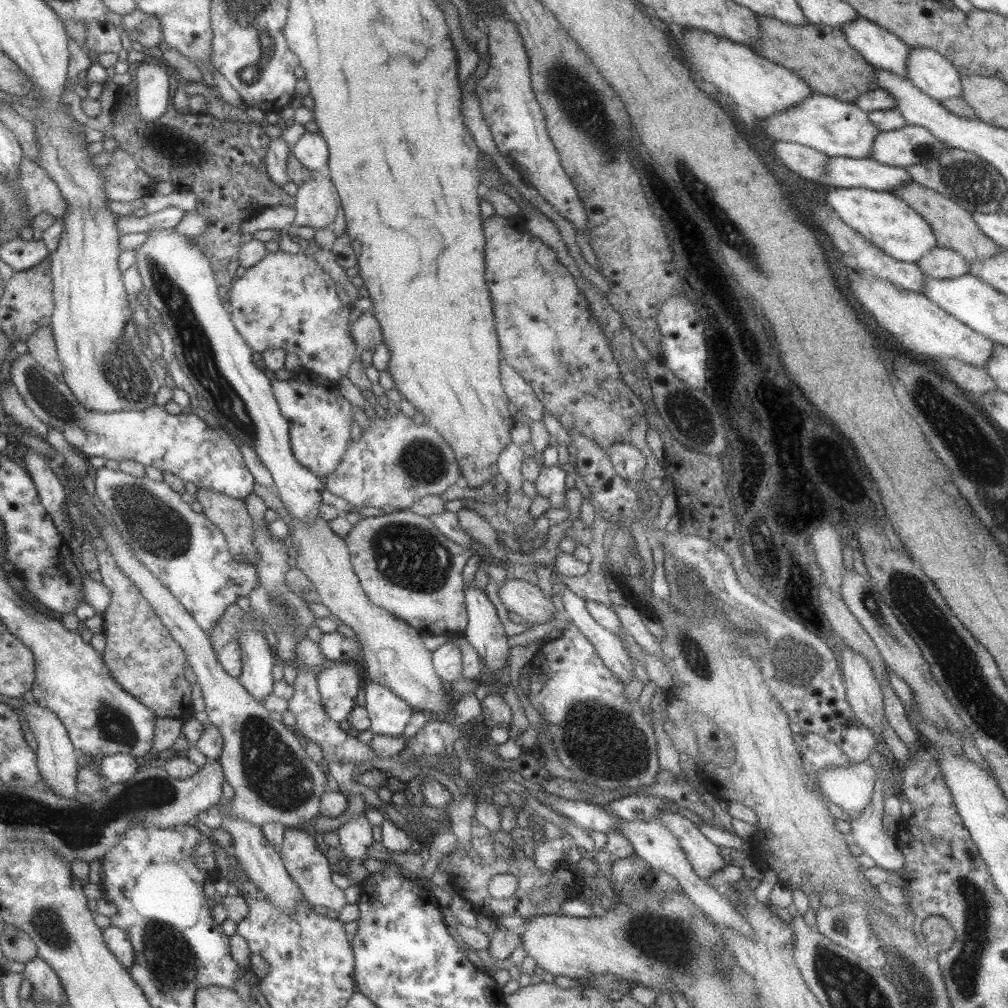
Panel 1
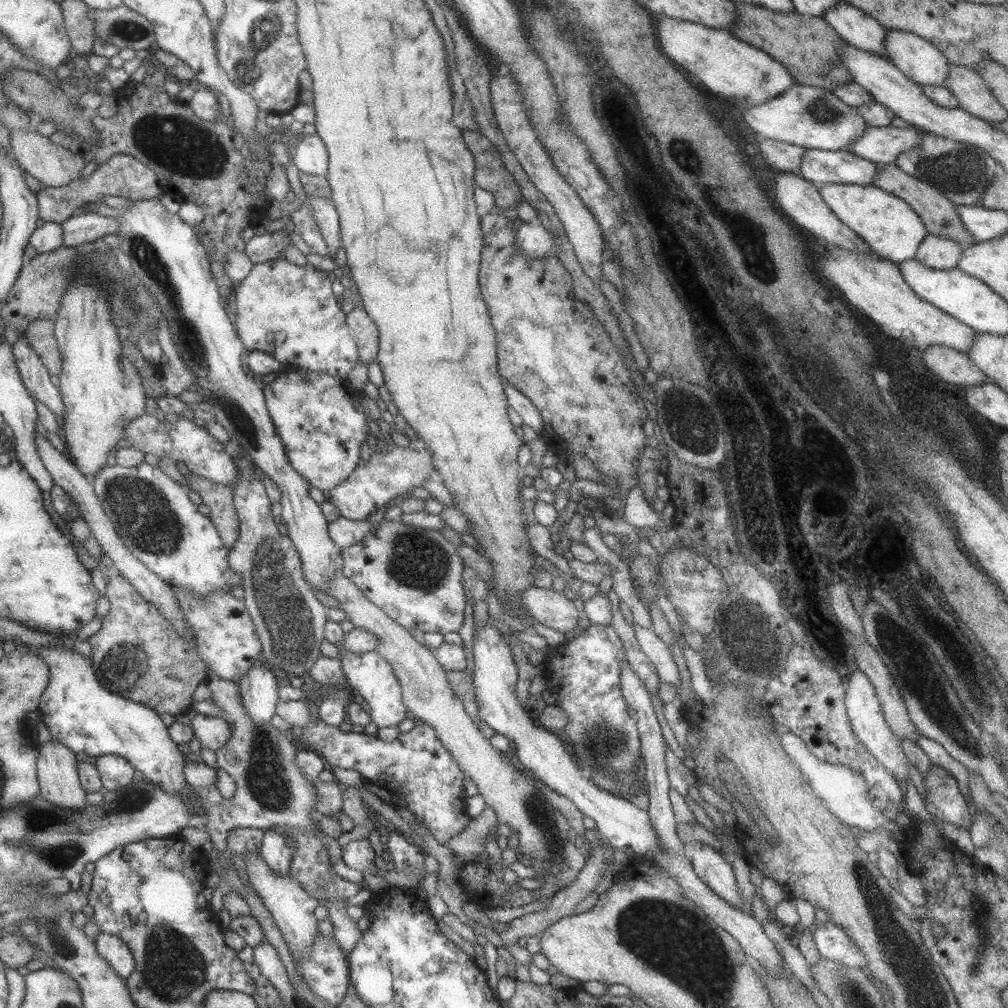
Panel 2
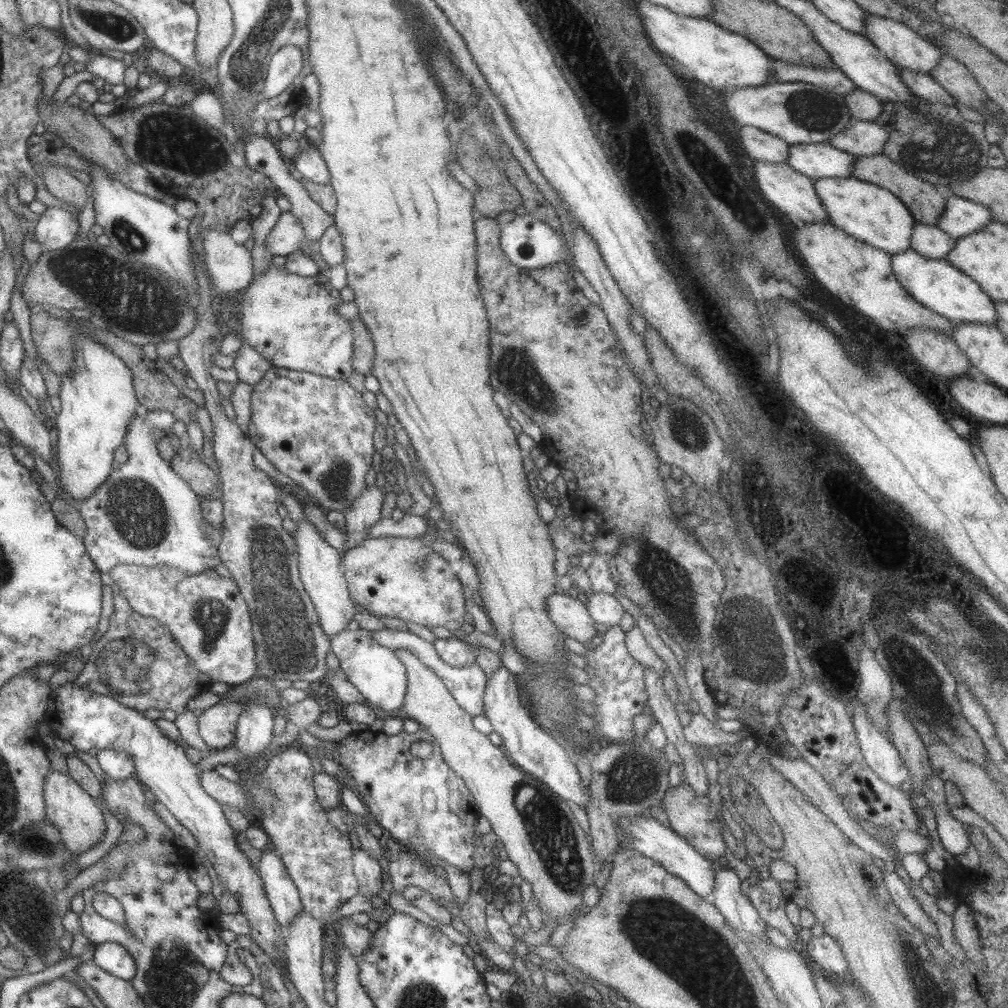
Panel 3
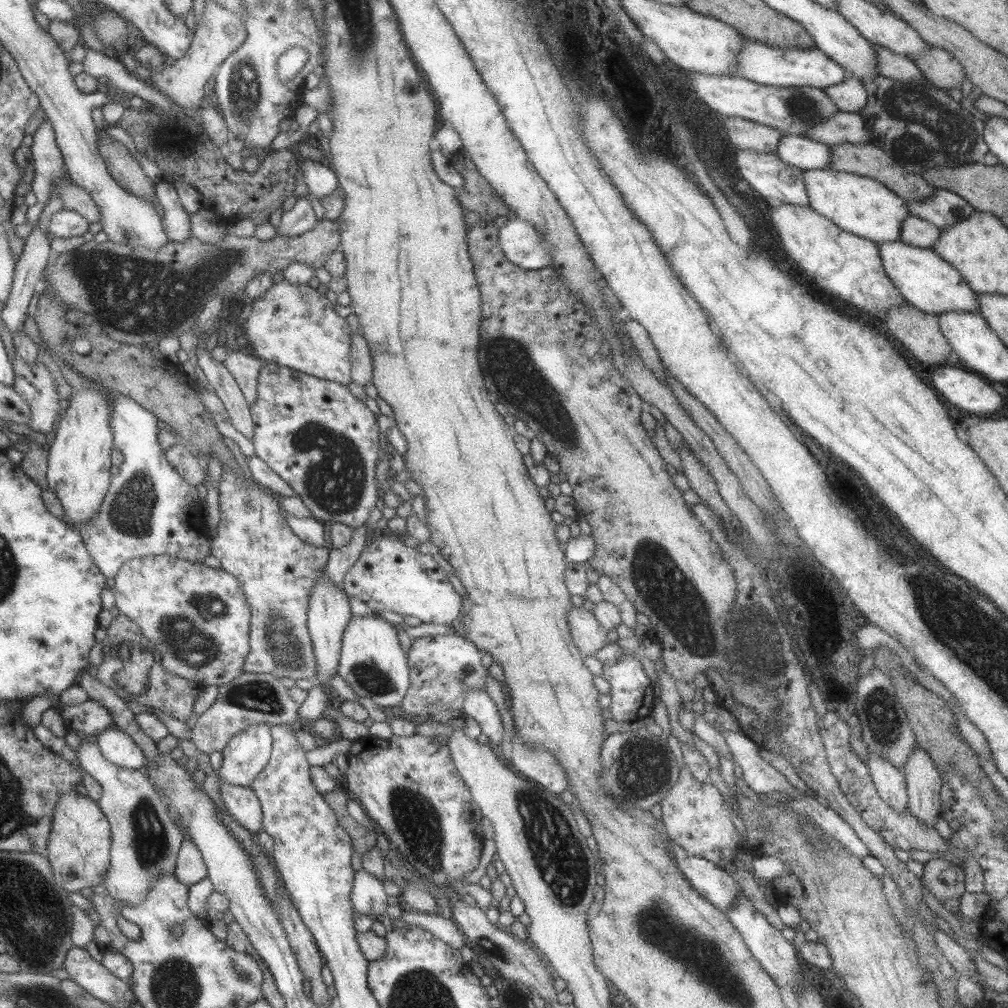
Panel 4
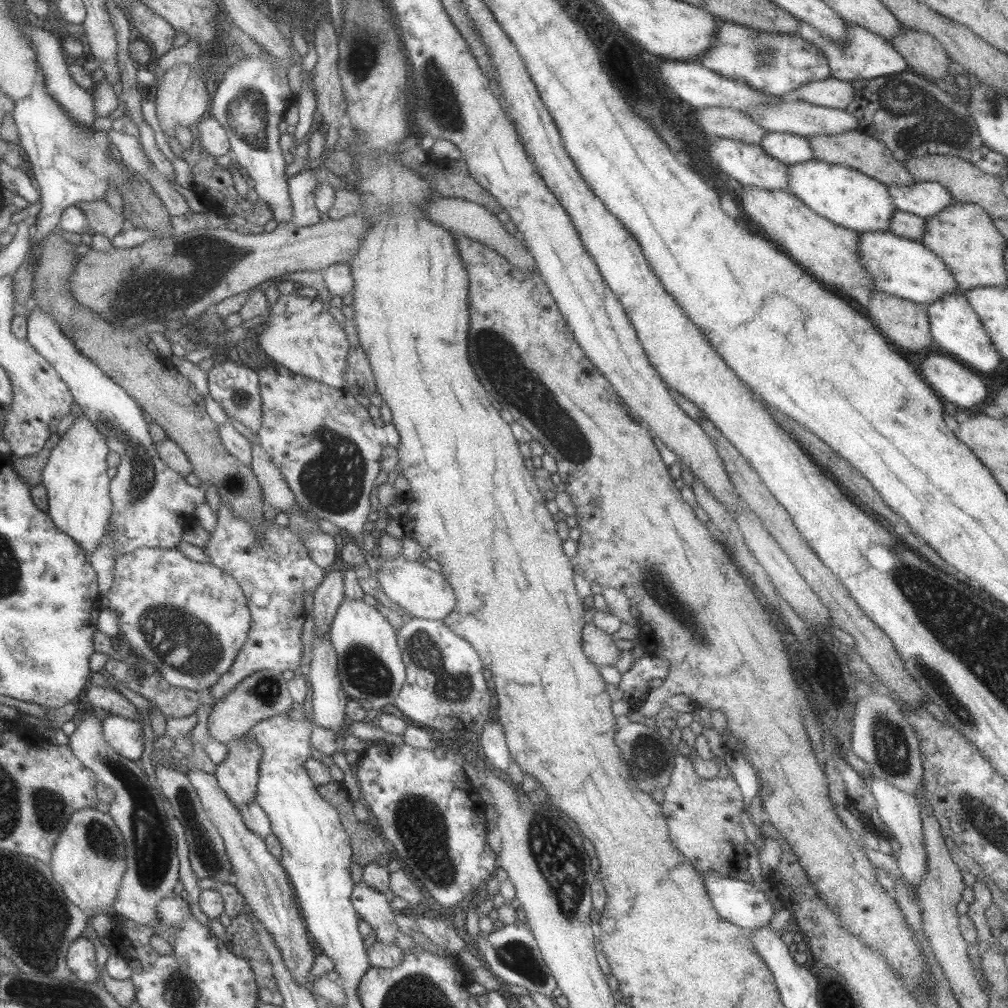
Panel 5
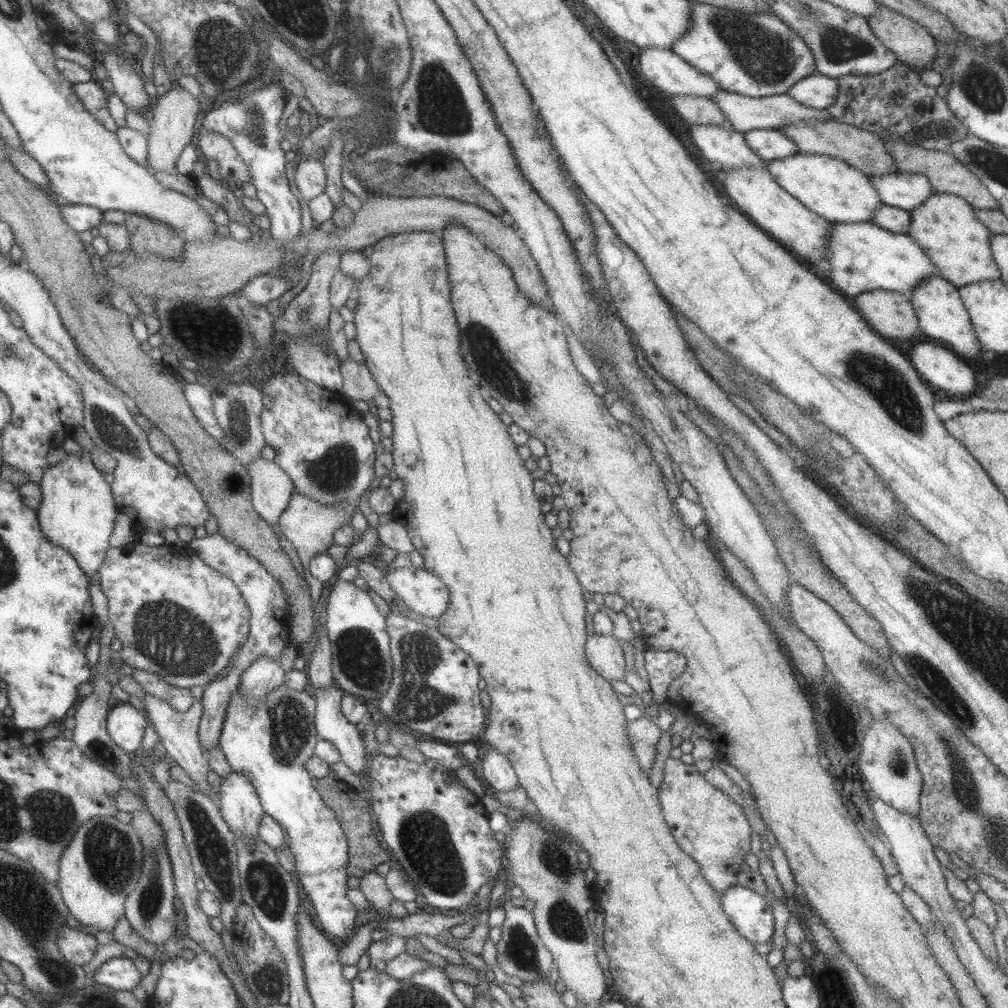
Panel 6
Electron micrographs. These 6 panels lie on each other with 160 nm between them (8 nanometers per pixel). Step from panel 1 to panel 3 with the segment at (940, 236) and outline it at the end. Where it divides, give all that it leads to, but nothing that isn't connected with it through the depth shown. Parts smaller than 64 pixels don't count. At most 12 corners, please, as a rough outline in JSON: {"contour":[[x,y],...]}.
{"contour":[[884,154],[855,156],[851,177],[879,185],[917,223],[936,226],[945,199]]}

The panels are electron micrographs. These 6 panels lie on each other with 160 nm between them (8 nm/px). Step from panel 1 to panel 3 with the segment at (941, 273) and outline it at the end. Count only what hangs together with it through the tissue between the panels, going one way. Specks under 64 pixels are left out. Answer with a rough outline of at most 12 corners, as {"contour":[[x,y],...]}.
{"contour":[[915,222],[909,246],[944,259],[954,238],[935,225]]}

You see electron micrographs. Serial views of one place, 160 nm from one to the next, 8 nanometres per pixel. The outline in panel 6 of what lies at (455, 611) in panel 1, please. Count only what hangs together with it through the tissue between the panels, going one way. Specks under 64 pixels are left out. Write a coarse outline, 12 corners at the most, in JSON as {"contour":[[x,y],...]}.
{"contour":[[423,568],[390,569],[385,578],[404,605],[437,619],[447,587]]}

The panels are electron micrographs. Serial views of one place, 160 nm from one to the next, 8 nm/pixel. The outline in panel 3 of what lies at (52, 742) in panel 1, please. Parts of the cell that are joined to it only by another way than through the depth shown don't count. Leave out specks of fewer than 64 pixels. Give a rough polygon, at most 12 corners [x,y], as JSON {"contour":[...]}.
{"contour":[[67,773],[45,777],[44,818],[72,859],[77,856],[104,836],[103,814]]}

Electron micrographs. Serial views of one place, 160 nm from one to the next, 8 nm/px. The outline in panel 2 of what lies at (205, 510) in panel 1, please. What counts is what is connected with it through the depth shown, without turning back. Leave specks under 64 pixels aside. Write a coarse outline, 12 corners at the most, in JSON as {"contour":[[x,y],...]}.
{"contour":[[191,472],[184,484],[210,509],[223,545],[239,538],[232,489]]}

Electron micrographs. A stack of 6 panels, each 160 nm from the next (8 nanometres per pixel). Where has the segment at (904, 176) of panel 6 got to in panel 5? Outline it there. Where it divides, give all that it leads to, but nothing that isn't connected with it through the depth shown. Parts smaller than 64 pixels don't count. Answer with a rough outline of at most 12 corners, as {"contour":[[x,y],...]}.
{"contour":[[935,181],[889,185],[894,208],[923,219],[955,199]]}

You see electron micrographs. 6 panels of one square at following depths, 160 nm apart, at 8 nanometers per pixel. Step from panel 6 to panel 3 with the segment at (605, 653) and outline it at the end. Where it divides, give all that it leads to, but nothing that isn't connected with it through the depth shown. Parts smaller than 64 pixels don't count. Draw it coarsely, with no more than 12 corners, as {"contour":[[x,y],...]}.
{"contour":[[556,593],[545,599],[551,622],[590,646],[599,632],[585,605]]}

